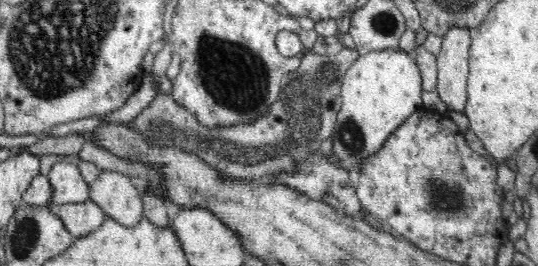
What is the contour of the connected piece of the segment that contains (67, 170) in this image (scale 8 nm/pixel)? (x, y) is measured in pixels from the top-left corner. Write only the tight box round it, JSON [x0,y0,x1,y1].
[45,162,89,208]

